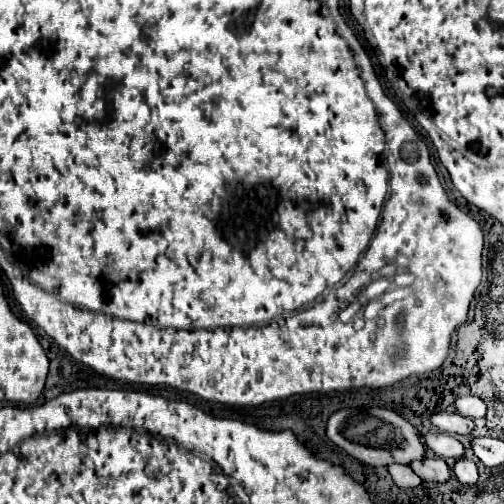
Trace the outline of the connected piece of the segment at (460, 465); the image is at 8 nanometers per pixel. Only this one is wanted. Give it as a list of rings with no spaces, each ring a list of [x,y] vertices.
[[[465,458],[457,460],[457,464],[453,466],[453,474],[457,476],[457,480],[459,480],[461,484],[475,484],[477,478],[479,478],[477,466],[475,466],[473,462],[465,460]]]

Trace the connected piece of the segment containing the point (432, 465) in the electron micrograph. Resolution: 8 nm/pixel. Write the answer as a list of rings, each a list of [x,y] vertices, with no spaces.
[[[423,458],[413,462],[411,468],[425,482],[447,482],[451,478],[451,468],[443,458]]]

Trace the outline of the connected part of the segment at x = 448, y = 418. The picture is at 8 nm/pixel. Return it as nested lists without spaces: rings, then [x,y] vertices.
[[[439,412],[439,414],[433,414],[431,422],[441,432],[449,432],[449,434],[471,434],[473,428],[475,428],[473,420],[463,418],[457,412]]]

